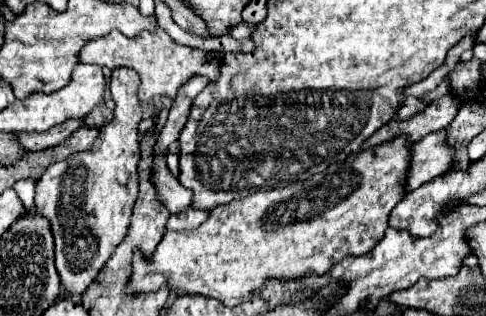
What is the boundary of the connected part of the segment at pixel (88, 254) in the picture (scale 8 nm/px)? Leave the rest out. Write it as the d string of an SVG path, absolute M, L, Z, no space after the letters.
M129 67L113 69L111 75L111 95L115 101L113 111L113 123L105 125L99 131L97 141L93 143L93 149L89 153L75 153L73 157L67 157L65 161L49 165L49 169L43 173L41 181L37 181L35 189L35 211L49 219L51 231L55 237L55 267L59 271L61 283L65 289L69 289L69 297L79 297L85 293L87 285L91 285L97 277L97 273L103 269L103 265L109 261L115 247L123 241L129 217L133 213L133 205L137 201L137 163L139 163L139 123L141 123L141 103L139 103L139 77Z

